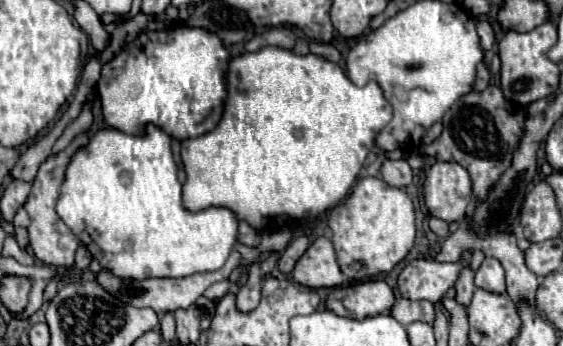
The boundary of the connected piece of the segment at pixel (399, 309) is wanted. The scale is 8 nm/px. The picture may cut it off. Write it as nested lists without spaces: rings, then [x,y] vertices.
[[[399,298],[393,308],[391,308],[391,316],[401,322],[403,326],[411,324],[411,322],[427,322],[427,324],[433,324],[435,320],[435,310],[433,310],[433,304],[427,302],[427,300],[405,300],[405,298]]]

